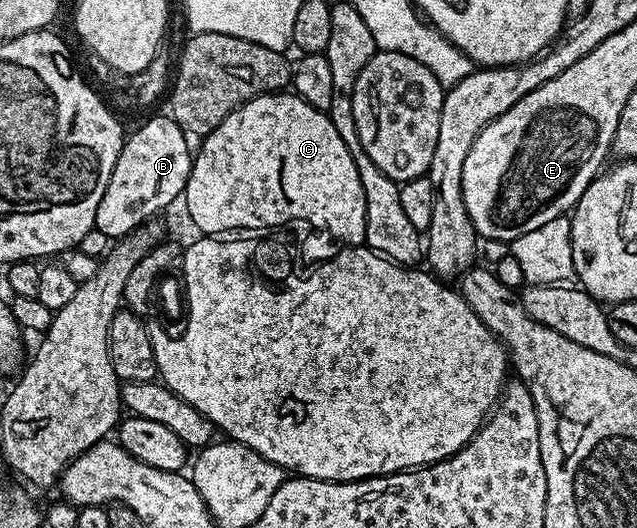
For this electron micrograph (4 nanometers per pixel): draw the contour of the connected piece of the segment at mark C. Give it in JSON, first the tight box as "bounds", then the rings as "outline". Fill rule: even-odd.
{"bounds":[182,93,366,265],"outline":[[[273,93],[259,95],[249,103],[243,103],[235,111],[230,112],[209,135],[203,136],[200,152],[195,152],[192,160],[192,172],[188,183],[184,186],[182,204],[188,210],[194,226],[200,230],[199,234],[204,237],[220,237],[225,233],[272,233],[268,231],[284,231],[288,227],[290,234],[296,238],[300,246],[300,255],[309,259],[309,264],[315,265],[326,259],[333,259],[338,252],[345,247],[359,247],[364,243],[366,233],[366,197],[362,193],[362,181],[358,177],[358,169],[354,165],[354,157],[350,157],[350,149],[346,149],[346,141],[338,137],[338,129],[334,129],[334,121],[326,111],[314,109],[306,101],[302,101],[295,93]]]}

